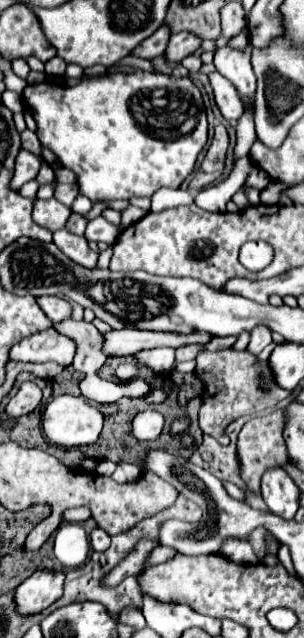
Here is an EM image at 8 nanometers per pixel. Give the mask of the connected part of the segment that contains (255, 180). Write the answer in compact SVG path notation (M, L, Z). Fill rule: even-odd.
M253 166L241 190L247 190L247 188L263 190L267 184L269 184L269 176L267 176L267 172L265 172L265 170L261 170L261 168L257 168L257 166Z

